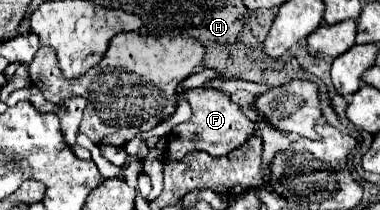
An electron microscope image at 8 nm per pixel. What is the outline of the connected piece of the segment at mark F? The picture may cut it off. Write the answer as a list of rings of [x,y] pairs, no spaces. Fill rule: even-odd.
[[[200,87],[200,89],[188,89],[184,97],[192,107],[192,117],[186,123],[176,125],[170,133],[170,139],[190,141],[192,149],[202,149],[210,153],[212,157],[222,157],[238,149],[254,133],[254,121],[250,121],[242,113],[242,109],[230,101],[228,93],[218,91],[218,89]]]

